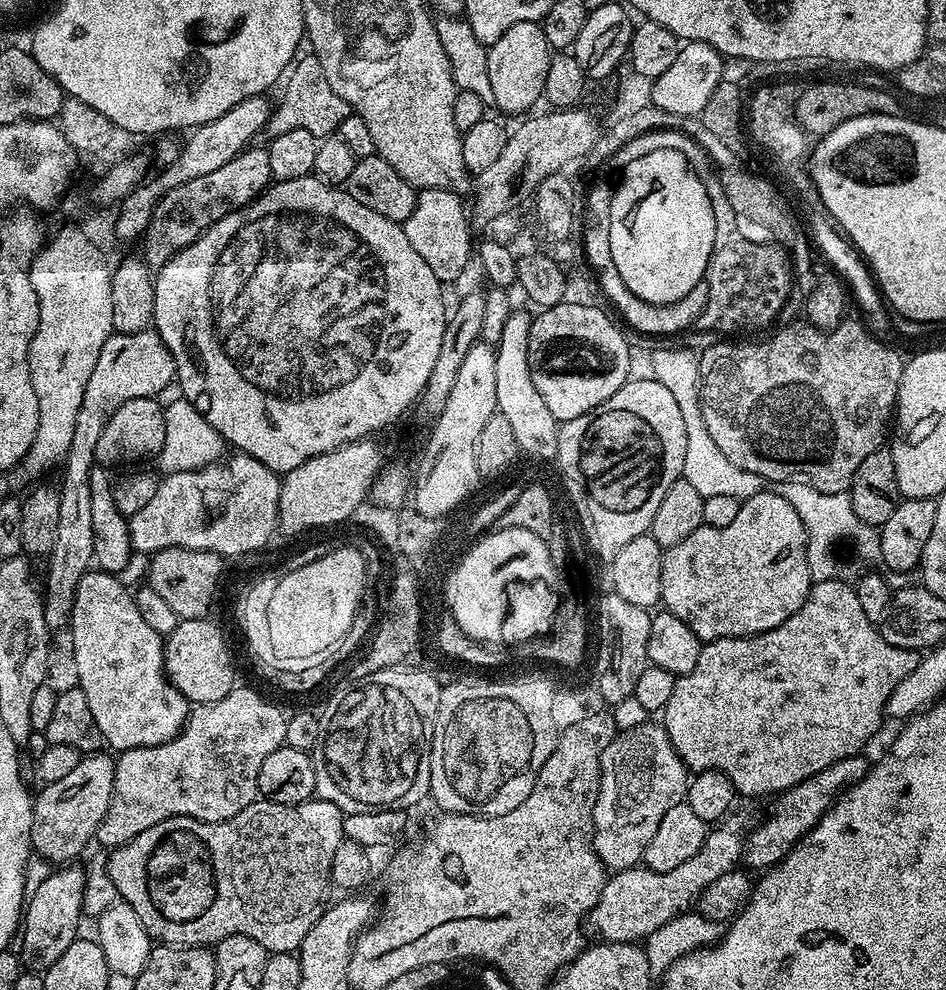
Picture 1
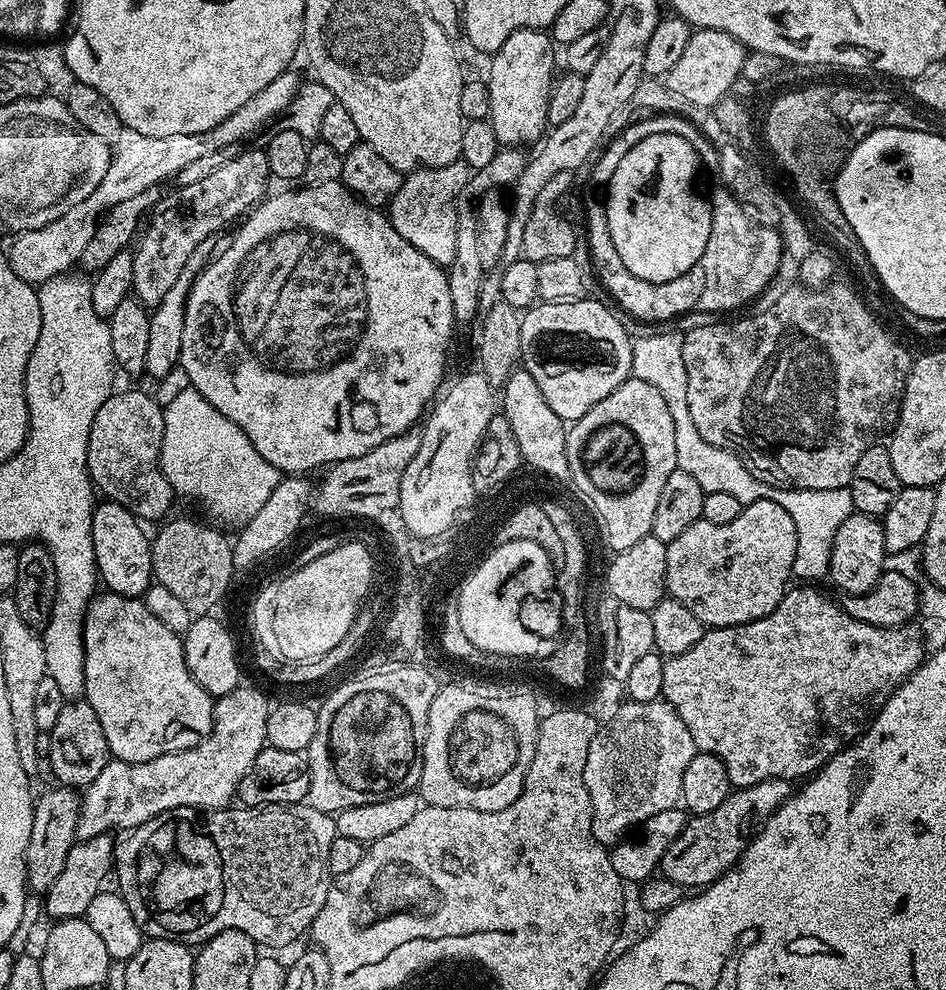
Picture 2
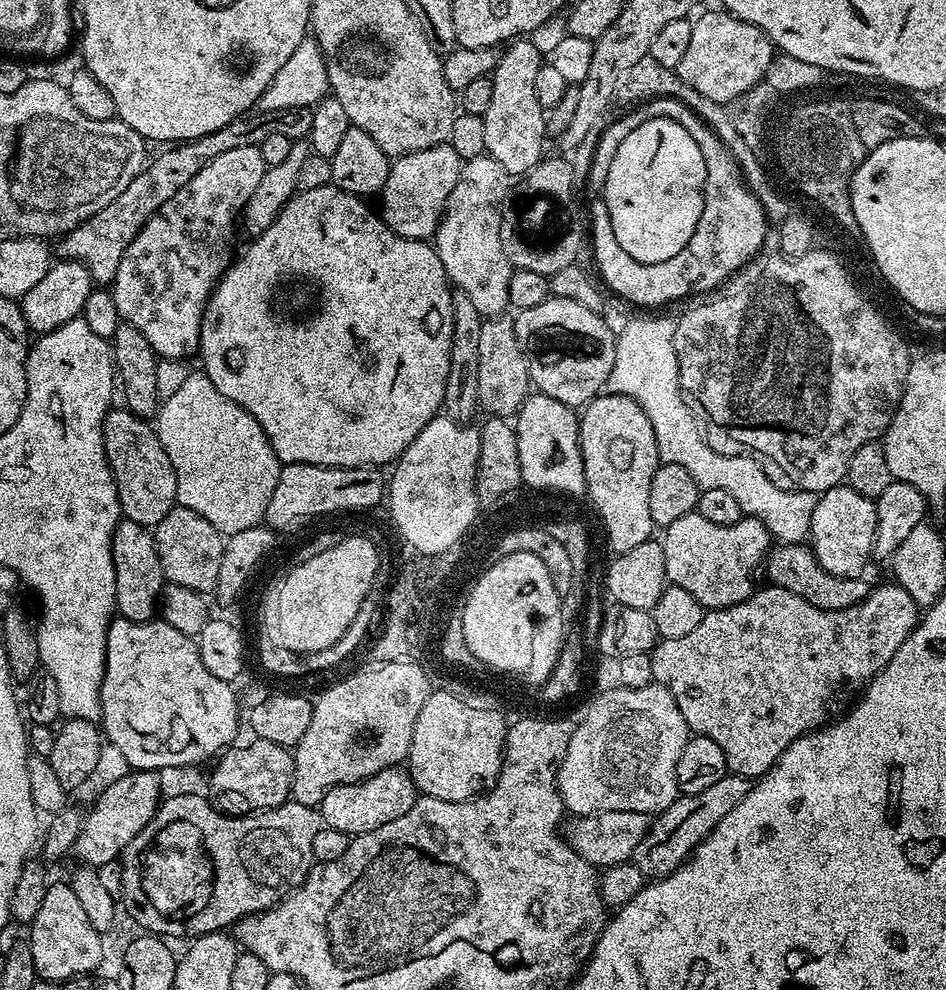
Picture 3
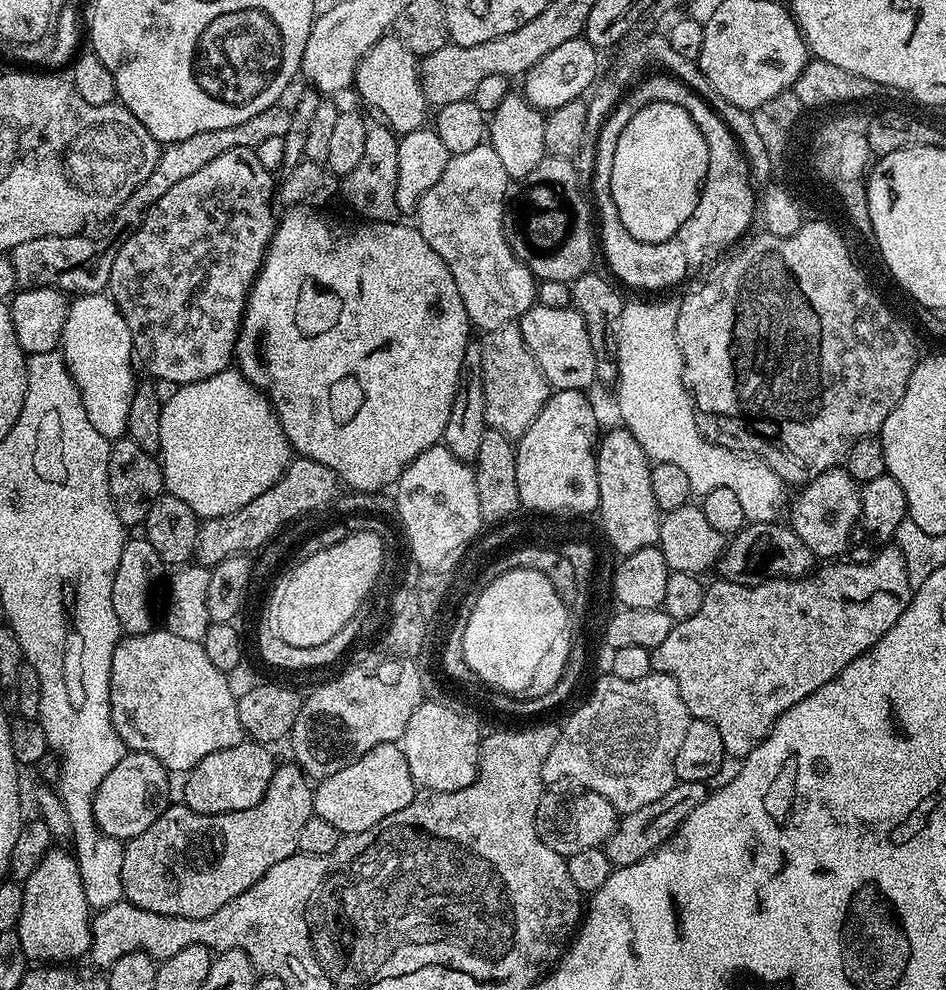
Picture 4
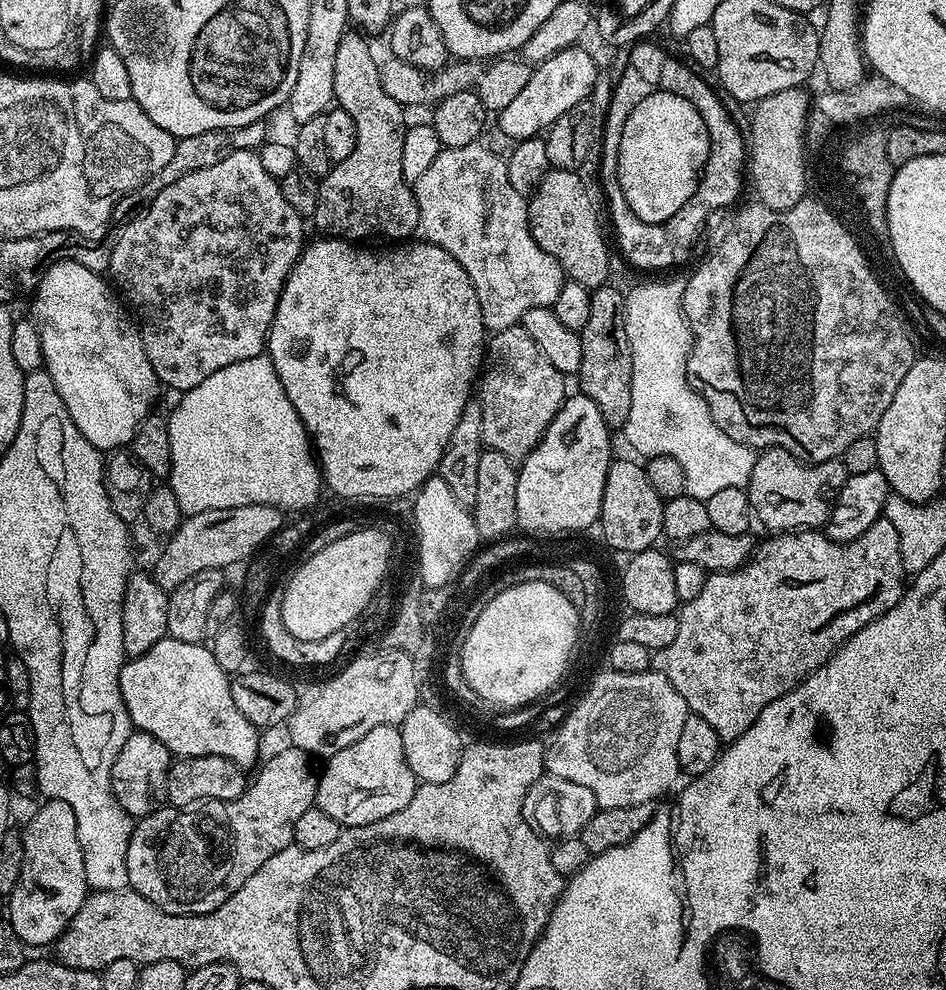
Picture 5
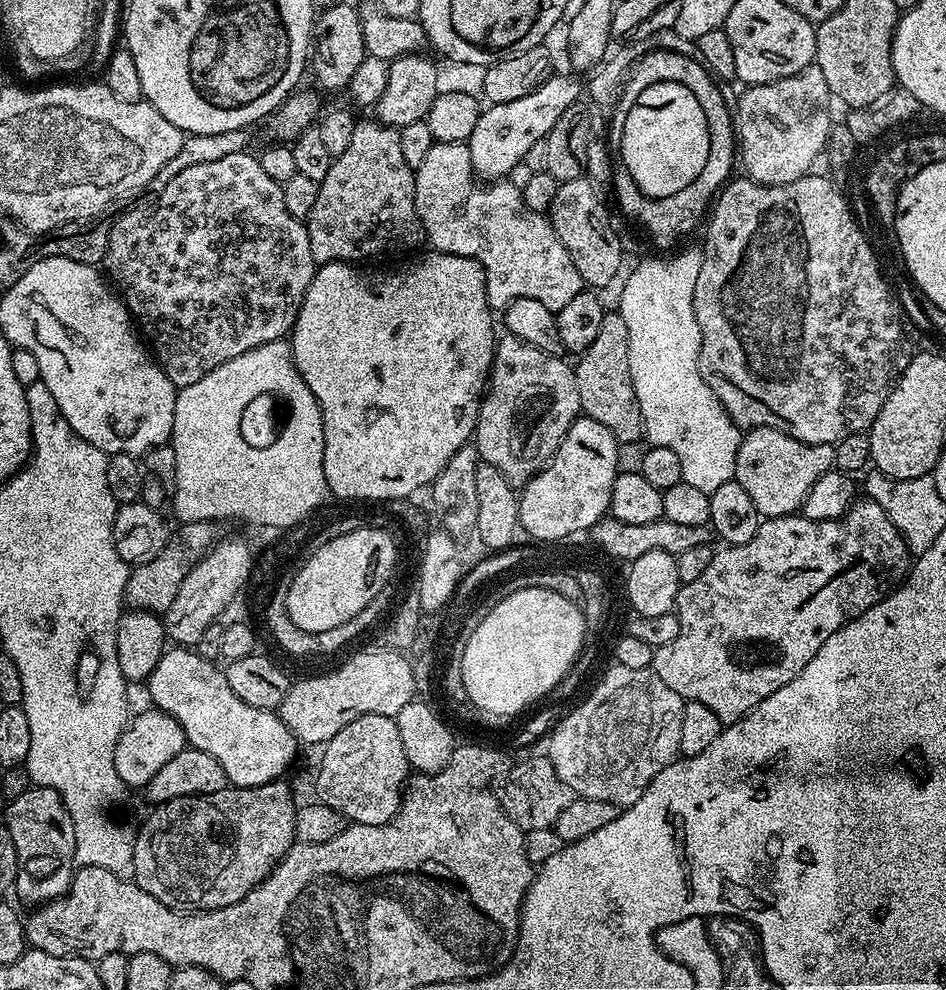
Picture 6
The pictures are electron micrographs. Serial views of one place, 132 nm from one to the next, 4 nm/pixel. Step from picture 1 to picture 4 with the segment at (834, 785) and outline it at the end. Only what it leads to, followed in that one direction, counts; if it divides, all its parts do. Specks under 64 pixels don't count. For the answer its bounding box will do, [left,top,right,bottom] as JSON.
[602,780,709,869]

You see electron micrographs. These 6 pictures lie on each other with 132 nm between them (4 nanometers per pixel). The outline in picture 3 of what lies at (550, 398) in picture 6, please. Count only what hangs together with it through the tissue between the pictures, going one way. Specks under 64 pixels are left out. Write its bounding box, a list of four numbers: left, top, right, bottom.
[478,318,533,418]

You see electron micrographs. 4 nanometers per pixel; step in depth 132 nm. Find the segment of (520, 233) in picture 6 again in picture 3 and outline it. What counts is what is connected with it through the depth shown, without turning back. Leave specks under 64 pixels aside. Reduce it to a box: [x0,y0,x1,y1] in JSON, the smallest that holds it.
[434,154,514,318]

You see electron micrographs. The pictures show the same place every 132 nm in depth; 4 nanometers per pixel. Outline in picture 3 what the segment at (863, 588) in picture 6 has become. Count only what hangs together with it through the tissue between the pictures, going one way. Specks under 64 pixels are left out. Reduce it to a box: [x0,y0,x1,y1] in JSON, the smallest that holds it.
[650,582,918,778]

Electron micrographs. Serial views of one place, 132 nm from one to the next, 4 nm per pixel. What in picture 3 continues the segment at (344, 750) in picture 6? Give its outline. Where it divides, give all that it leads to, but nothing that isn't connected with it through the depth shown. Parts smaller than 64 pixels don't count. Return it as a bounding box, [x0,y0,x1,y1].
[318,766,417,838]

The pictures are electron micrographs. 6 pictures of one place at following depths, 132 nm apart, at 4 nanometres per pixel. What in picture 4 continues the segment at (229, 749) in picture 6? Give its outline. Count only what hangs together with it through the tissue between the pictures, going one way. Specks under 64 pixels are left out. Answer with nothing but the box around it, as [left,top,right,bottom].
[110,630,246,774]

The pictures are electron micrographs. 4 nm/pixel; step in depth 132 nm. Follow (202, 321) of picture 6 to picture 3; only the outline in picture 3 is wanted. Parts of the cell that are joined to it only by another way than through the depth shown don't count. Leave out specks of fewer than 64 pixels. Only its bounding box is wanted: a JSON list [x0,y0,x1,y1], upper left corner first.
[110,144,265,361]

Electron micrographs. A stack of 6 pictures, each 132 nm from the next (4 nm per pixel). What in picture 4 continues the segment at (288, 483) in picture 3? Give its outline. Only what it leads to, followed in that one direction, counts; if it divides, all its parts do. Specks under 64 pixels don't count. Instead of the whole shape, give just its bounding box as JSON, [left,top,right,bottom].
[195,459,335,566]

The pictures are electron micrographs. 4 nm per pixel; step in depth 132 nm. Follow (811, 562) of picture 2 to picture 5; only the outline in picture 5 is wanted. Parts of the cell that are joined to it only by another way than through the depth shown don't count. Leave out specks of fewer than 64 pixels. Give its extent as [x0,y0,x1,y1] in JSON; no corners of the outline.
[622,280,757,501]

